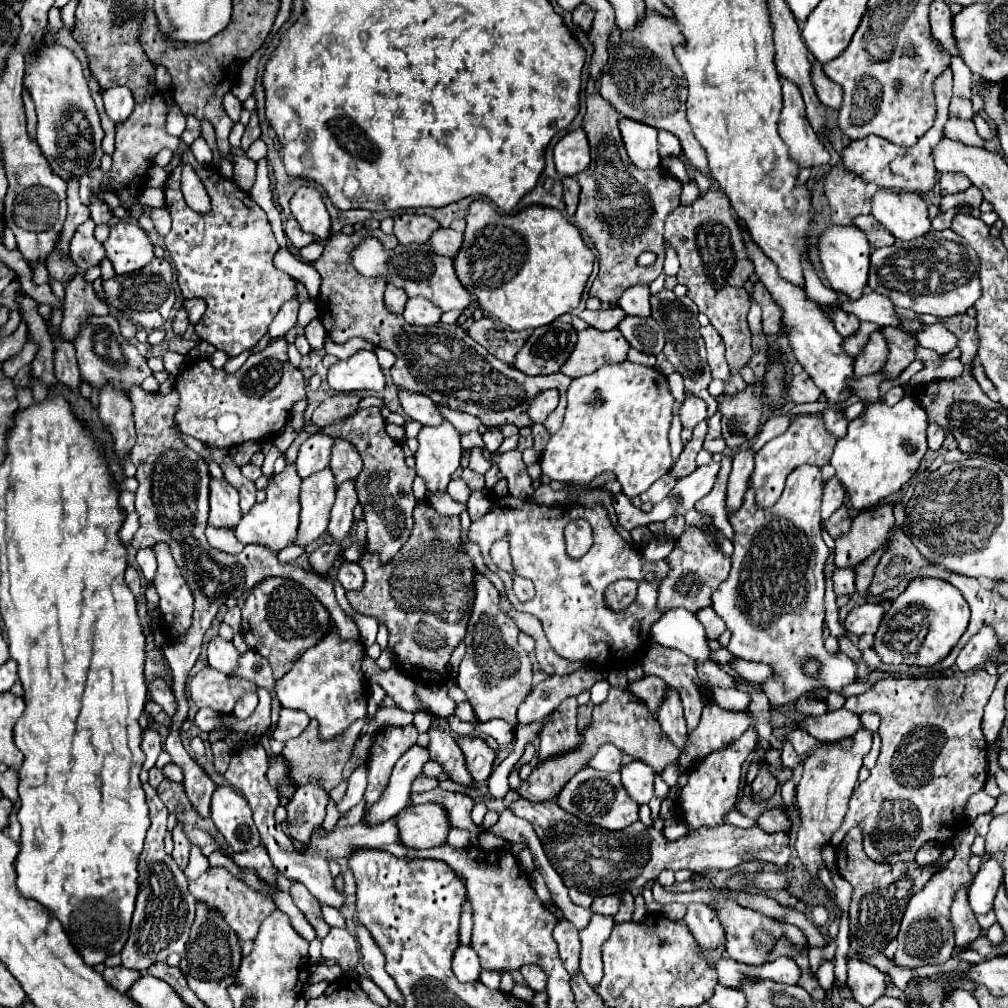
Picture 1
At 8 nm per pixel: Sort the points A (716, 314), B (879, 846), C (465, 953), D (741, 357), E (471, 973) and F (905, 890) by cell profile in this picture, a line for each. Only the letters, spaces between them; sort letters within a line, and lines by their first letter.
A D
B
C E
F

